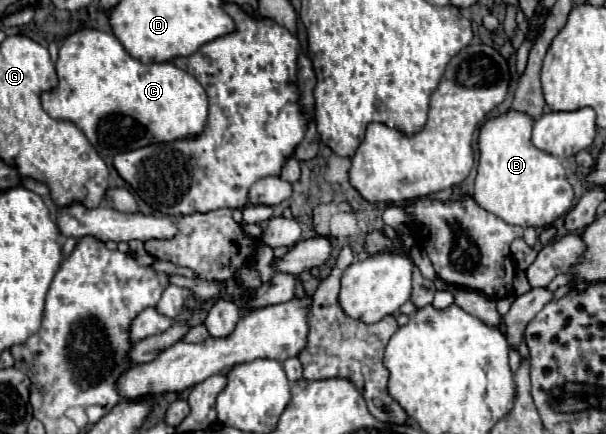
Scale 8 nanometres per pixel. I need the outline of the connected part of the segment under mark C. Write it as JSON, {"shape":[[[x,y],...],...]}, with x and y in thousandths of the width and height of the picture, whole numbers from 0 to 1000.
{"shape":[[[132,62],[129,71],[112,81],[96,118],[92,173],[96,196],[86,210],[73,210],[66,219],[73,256],[89,274],[125,283],[165,362],[188,362],[195,353],[221,348],[248,329],[314,316],[330,306],[340,288],[343,228],[333,196],[314,168],[294,159],[287,145],[231,145],[201,113],[198,94],[185,76],[172,76],[152,62]]]}

